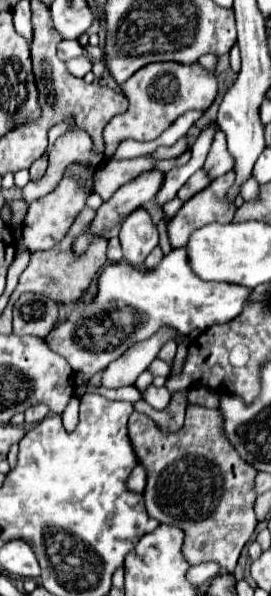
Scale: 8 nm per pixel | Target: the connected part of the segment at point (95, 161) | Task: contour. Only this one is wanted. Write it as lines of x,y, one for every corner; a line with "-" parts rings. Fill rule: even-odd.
76,130
76,132
70,132
70,134
60,136
60,138
56,140
52,152
50,152
50,160
48,160
48,170
46,170
46,174
42,176
40,182
36,182
36,184
26,184
26,186
22,188
22,192
24,192
22,198
30,204
32,200
36,200
36,198
40,198
40,196
50,194
50,192
60,184
60,180
64,178
66,168
68,168
70,164
74,164
74,162
86,160
86,162
90,162
92,166
98,166
98,164
104,160
104,156
100,156
100,154
90,154
90,146
92,146
90,136
88,136
86,132
82,132
82,130

